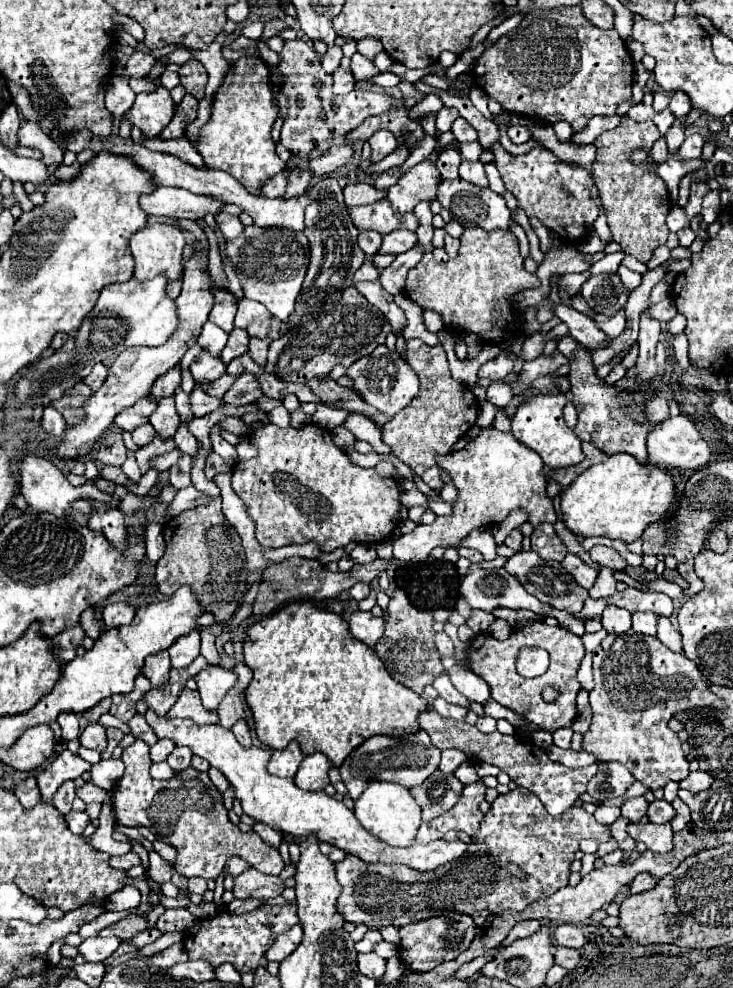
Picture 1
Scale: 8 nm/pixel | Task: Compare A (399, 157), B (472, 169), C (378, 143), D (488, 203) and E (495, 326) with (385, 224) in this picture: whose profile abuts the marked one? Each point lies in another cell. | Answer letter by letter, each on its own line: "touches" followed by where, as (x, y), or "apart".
A: apart
B: apart
C: apart
D: apart
E: touches (417, 220)

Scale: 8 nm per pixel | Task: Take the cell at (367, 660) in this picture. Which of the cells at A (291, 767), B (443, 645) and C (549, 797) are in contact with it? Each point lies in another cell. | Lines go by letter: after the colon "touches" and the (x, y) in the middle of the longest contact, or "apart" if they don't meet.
A: touches (288, 745)
B: apart
C: touches (417, 716)

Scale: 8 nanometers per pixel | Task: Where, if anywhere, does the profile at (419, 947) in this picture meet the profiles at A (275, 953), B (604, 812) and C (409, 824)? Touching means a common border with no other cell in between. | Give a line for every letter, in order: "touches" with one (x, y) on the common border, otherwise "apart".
A: apart
B: apart
C: apart

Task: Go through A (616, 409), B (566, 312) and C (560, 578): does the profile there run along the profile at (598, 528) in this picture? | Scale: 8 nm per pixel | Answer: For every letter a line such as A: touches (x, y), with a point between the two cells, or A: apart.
A: touches (628, 454)
B: apart
C: apart

